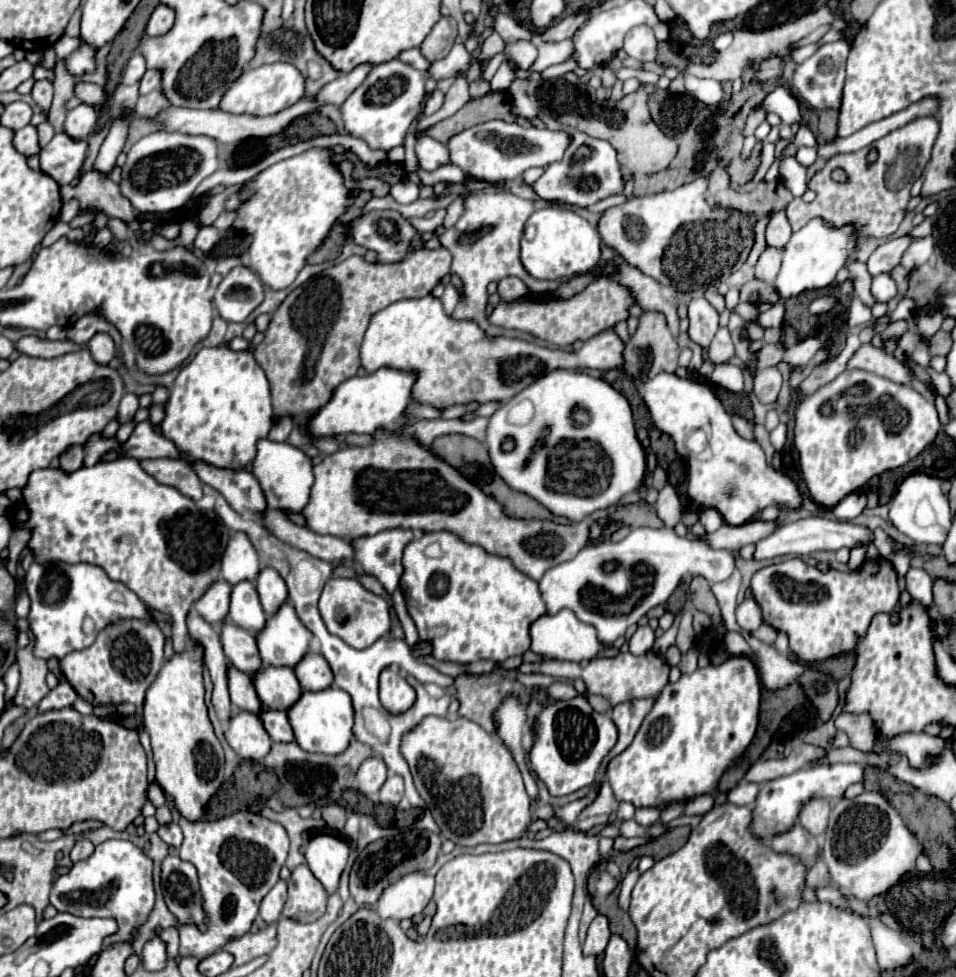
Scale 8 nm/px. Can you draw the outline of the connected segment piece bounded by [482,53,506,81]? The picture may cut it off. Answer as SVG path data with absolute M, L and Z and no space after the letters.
M499 53L492 57L487 65L487 67L483 71L483 78L486 81L491 81L492 75L495 74L496 70L499 66L506 61L504 53Z

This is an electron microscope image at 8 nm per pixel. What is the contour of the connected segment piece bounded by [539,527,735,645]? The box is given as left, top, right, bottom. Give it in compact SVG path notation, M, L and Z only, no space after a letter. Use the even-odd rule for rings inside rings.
M637 527L633 529L623 541L603 541L597 545L587 545L573 557L571 561L565 561L545 573L545 577L539 581L541 595L547 603L547 613L559 613L563 607L571 609L579 621L591 623L597 629L597 637L601 643L613 645L619 637L625 635L627 627L635 625L651 607L665 605L665 601L671 597L671 593L677 589L677 585L685 575L703 575L709 583L719 583L731 577L735 569L733 553L727 549L713 549L707 541L697 539L691 541L687 537L677 537L673 529L651 529L651 527Z

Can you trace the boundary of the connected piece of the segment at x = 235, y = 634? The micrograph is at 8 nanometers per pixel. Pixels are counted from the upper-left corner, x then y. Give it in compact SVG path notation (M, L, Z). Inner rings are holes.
M225 619L221 623L221 645L227 655L227 659L243 673L253 675L261 667L261 659L257 657L257 645L255 635L241 629L239 625Z

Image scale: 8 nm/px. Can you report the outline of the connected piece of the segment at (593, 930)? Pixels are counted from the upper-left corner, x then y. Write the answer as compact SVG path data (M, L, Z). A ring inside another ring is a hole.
M597 915L591 923L591 927L589 927L583 949L585 951L605 951L605 947L609 943L609 937L611 937L611 933L609 933L609 925L607 925L607 917Z

